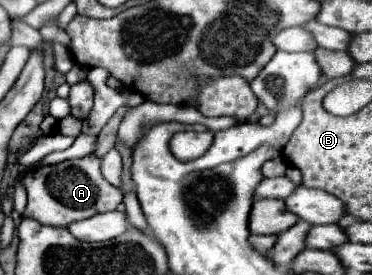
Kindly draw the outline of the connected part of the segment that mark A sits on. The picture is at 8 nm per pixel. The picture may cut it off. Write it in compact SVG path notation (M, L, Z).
M95 154L75 160L65 160L55 166L37 168L23 176L23 184L29 196L23 216L57 228L67 228L77 220L85 220L89 216L115 210L123 200L121 190L103 178L101 160Z

